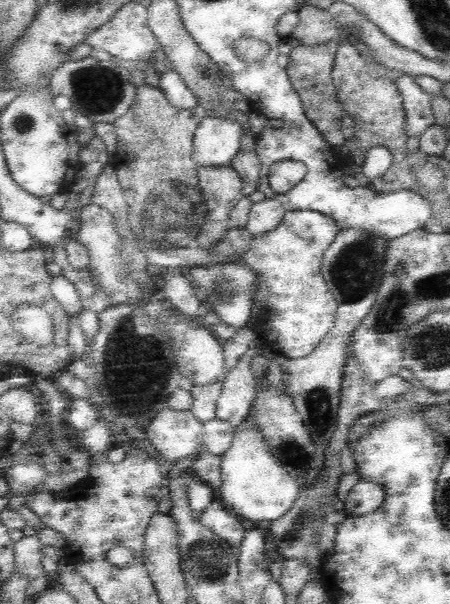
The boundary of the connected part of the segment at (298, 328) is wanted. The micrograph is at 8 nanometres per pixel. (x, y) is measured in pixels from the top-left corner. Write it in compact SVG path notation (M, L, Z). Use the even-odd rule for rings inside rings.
M289 210L273 231L255 236L251 250L237 260L247 262L255 270L255 293L261 277L265 277L251 323L255 335L261 340L261 351L269 349L286 358L302 358L331 331L338 303L325 283L321 264L323 254L339 231L339 226L327 214Z

